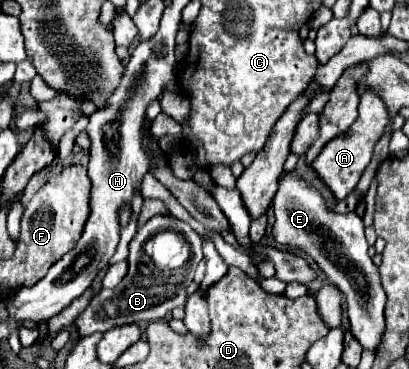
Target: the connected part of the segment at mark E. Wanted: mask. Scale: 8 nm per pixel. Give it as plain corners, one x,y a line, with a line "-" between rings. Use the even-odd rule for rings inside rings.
293,172
285,174
279,182
279,190
273,200
275,210
275,240
291,250
303,250
315,264
327,274
329,282
339,286
347,298
347,318
351,322
351,334
355,340
377,350
377,342
383,332
383,310
387,296
381,288
379,270
367,254
367,240
363,232
363,220
355,212
335,214
325,210
325,202
317,190
297,178

